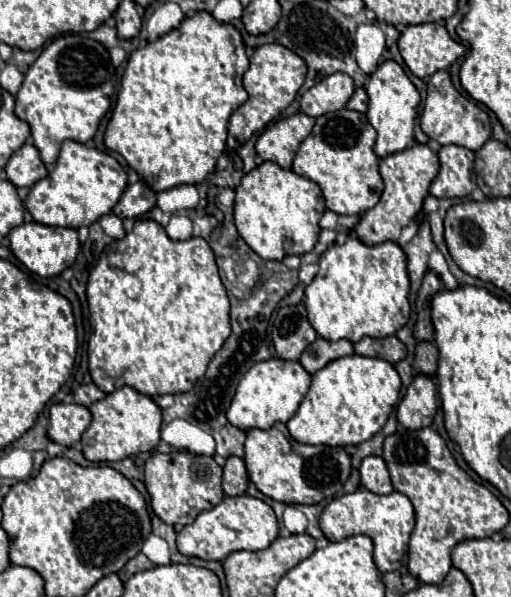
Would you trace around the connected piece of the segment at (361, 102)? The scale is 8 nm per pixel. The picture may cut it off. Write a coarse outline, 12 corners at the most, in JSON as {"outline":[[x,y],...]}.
{"outline":[[355,89],[347,103],[347,109],[365,113],[367,93],[365,89]]}

